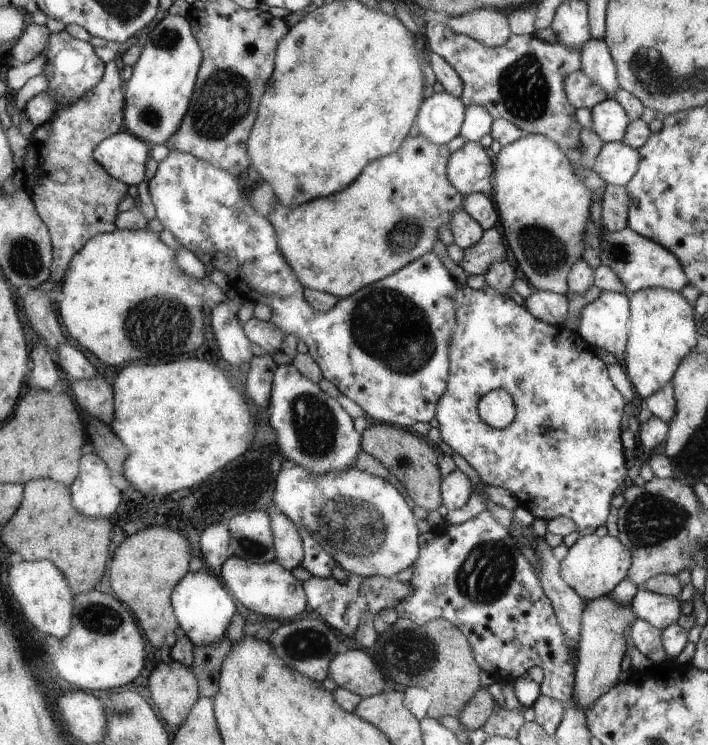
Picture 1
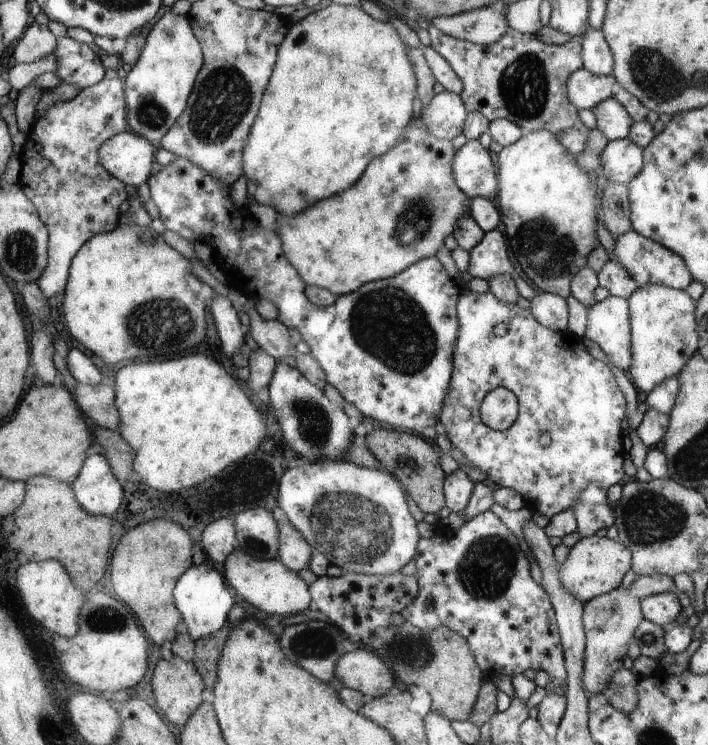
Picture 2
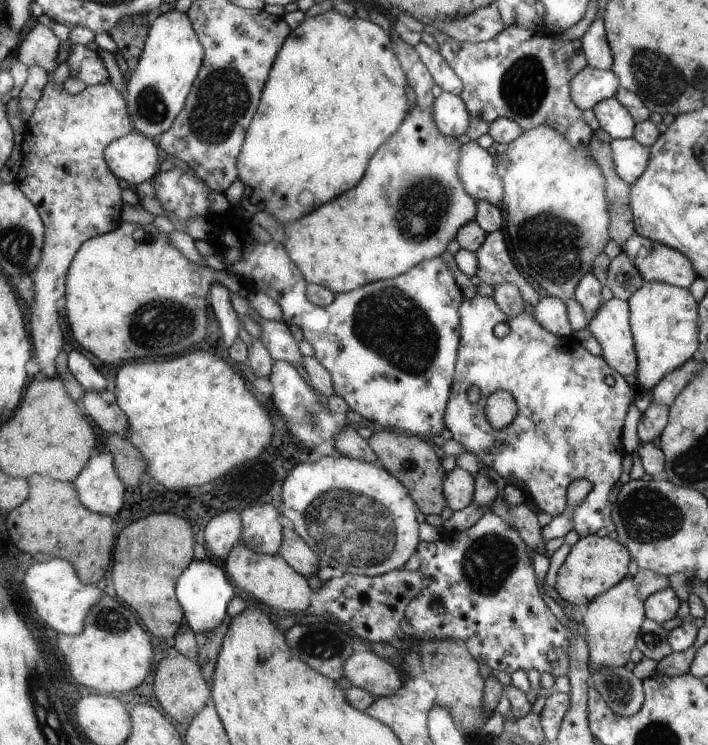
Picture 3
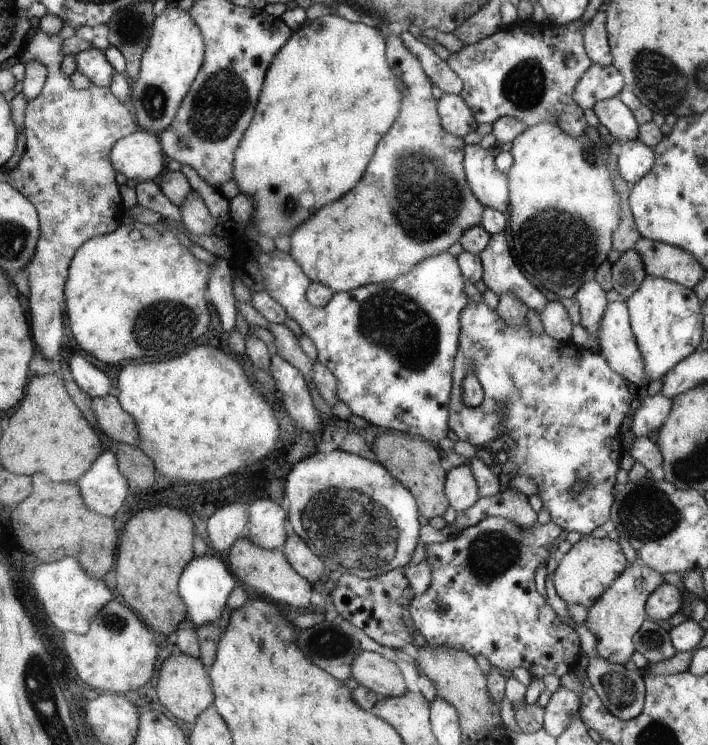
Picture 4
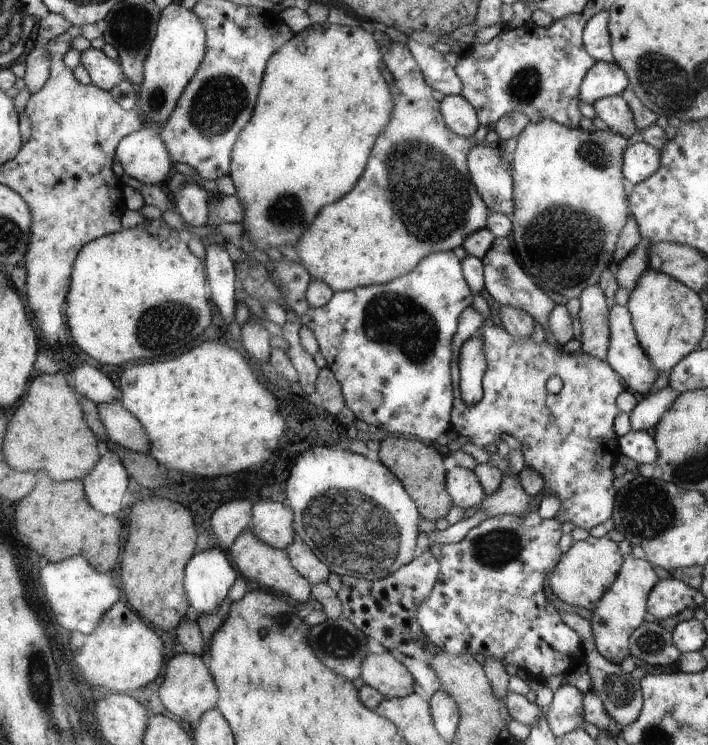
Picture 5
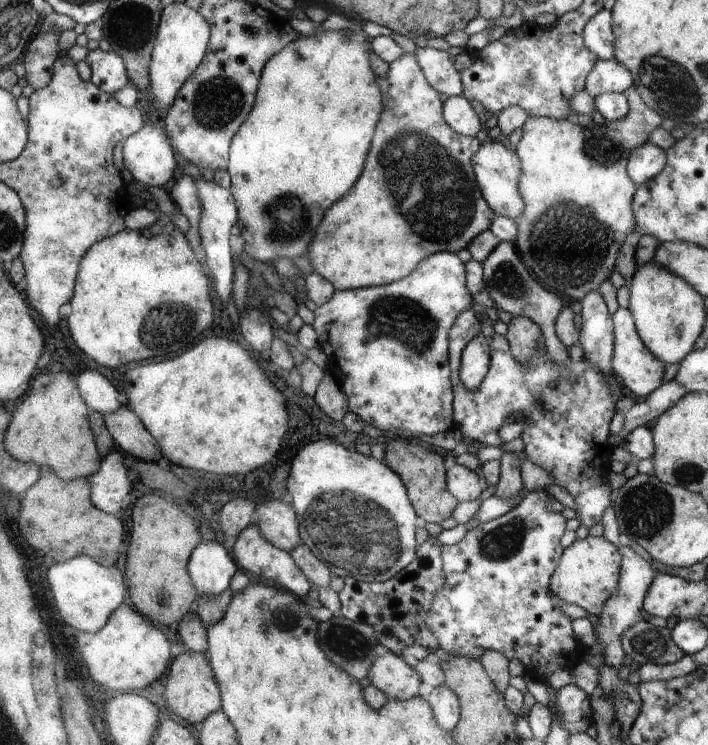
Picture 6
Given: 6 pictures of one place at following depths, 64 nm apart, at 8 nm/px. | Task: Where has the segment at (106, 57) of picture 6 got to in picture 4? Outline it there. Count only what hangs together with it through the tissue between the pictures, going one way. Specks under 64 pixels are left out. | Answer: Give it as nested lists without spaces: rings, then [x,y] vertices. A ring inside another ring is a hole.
[[[96,48],[90,50],[80,50],[74,54],[76,62],[76,70],[84,74],[92,85],[108,88],[116,70],[112,68],[112,64],[106,60],[106,56]]]

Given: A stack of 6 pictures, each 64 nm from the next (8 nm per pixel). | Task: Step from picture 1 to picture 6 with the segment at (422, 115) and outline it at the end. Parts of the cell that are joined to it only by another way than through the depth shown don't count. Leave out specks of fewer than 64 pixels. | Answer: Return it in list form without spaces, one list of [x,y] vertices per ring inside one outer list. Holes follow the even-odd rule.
[[[464,95],[449,97],[444,102],[444,116],[457,133],[464,136],[481,136],[480,116]]]

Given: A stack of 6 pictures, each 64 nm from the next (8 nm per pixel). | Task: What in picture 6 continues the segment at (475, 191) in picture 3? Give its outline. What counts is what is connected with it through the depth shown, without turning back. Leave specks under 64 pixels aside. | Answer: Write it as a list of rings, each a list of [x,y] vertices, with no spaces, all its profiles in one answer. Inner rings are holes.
[[[484,137],[480,150],[474,156],[474,171],[484,200],[496,215],[515,220],[523,214],[526,201],[519,189],[522,164],[517,152],[508,150],[502,142]]]

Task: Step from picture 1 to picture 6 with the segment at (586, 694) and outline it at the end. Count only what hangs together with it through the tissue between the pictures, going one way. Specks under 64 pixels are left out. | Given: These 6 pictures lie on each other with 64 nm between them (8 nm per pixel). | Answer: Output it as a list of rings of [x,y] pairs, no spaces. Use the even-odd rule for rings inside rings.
[[[624,539],[622,545],[618,548],[622,556],[622,570],[620,571],[619,587],[617,591],[607,600],[603,611],[600,613],[600,624],[598,624],[595,632],[597,642],[602,644],[606,655],[606,665],[615,670],[620,669],[626,656],[625,650],[621,643],[622,633],[636,624],[644,616],[643,600],[655,577],[656,570],[652,569],[650,562],[638,552],[634,551]]]

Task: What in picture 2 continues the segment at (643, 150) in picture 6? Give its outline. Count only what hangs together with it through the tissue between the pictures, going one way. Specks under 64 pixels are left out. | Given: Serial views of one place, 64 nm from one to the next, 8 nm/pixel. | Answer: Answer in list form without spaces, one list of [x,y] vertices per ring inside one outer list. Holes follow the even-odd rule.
[[[616,139],[608,142],[599,159],[602,177],[616,184],[627,184],[642,170],[644,152],[632,140]]]

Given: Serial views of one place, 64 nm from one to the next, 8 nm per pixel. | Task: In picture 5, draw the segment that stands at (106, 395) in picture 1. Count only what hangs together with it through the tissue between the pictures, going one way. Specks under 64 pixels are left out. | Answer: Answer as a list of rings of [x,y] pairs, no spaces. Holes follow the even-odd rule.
[[[118,400],[97,406],[99,416],[112,440],[128,451],[150,455],[150,441],[142,423]]]

